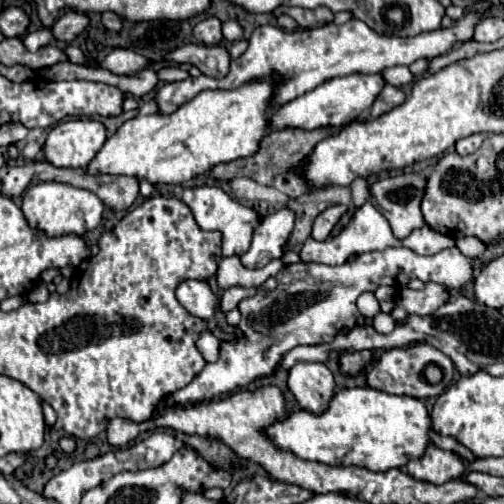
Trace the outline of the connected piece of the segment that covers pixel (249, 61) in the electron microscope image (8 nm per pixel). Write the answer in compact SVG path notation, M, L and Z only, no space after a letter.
M467 11L463 17L455 19L451 27L423 31L415 37L379 35L361 19L351 19L345 25L327 23L323 27L295 29L295 31L285 31L277 25L261 25L253 31L247 51L239 59L231 61L231 69L223 79L199 75L199 77L189 77L185 81L177 81L177 83L165 83L157 91L157 103L159 103L161 113L173 113L183 103L191 101L197 93L201 93L205 89L235 89L255 77L281 73L285 77L285 81L281 85L277 85L275 101L273 101L273 107L281 107L281 105L293 101L295 97L299 97L307 91L313 91L317 85L321 85L333 77L341 77L341 75L349 75L349 73L381 73L387 67L411 65L421 57L433 59L437 55L443 55L455 43L471 41L473 31L483 17L485 17L483 11Z

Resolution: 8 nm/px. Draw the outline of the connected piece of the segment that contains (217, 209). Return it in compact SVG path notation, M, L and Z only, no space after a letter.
M201 185L201 187L187 187L183 191L183 201L191 207L193 217L197 225L205 231L219 229L223 233L223 255L243 255L251 245L251 233L259 225L259 215L251 207L245 207L237 203L233 197L229 197L221 187L217 185Z

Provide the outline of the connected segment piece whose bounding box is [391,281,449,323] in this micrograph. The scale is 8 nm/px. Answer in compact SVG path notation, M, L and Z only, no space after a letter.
M429 281L421 291L401 289L395 297L395 309L391 311L391 317L401 323L407 315L429 315L445 301L449 301L449 289L441 283Z

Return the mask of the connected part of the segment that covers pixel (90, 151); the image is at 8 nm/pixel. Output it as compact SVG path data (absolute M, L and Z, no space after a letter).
M69 119L53 127L45 141L45 159L55 167L87 167L107 141L107 129L97 119Z

